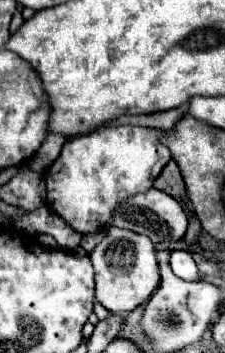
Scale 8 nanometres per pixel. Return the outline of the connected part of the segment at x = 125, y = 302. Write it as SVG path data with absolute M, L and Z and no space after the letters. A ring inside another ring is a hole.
M107 228L105 238L91 252L91 262L95 268L95 300L101 302L113 314L129 314L139 304L149 300L153 290L159 286L159 262L155 244L141 234L125 228Z

